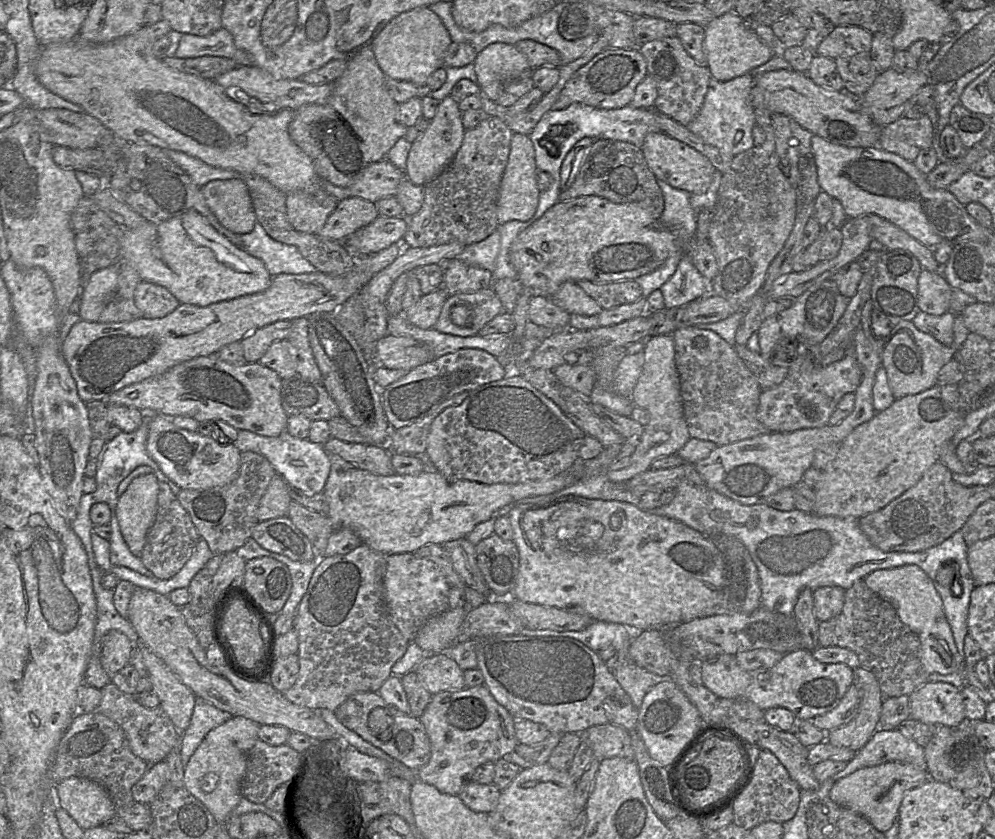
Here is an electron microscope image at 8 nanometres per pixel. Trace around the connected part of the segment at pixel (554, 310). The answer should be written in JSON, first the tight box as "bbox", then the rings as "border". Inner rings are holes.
{"bbox":[528,294,570,331],"border":[[[532,294],[529,302],[528,318],[539,326],[553,331],[568,329],[570,314],[557,306],[550,297]]]}

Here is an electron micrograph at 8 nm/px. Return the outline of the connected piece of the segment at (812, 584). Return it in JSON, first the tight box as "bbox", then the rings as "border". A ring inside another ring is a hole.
{"bbox":[644,462,976,658],"border":[[[685,462],[684,475],[675,492],[675,497],[668,505],[644,511],[679,521],[707,537],[725,534],[741,541],[757,567],[761,606],[764,609],[792,615],[799,593],[804,588],[815,590],[833,586],[847,590],[874,571],[916,565],[931,579],[941,597],[957,650],[965,658],[968,610],[971,593],[976,586],[968,564],[968,546],[961,531],[955,532],[941,544],[920,552],[884,552],[875,547],[862,532],[859,519],[821,517],[796,508],[780,511],[766,504],[743,505],[709,488],[691,463]],[[946,564],[951,564],[948,569],[954,567],[950,572],[955,571],[957,579],[948,582],[950,586],[943,586],[937,581],[938,571]]]}

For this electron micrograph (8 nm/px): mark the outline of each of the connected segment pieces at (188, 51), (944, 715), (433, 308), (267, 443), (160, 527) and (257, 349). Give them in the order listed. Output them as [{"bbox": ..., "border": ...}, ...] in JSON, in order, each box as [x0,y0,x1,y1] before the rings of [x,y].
[{"bbox":[174,28,253,66],"border":[[[224,28],[207,36],[183,33],[174,55],[176,58],[217,56],[234,60],[238,66],[253,66],[253,57],[247,51],[238,49],[233,36]]]},{"bbox":[909,682,968,727],"border":[[[926,682],[909,696],[910,719],[957,727],[968,721],[961,689],[945,682]]]},{"bbox":[404,288,449,328],"border":[[[444,288],[424,294],[404,316],[410,323],[419,328],[433,328],[448,296],[449,294]]]},{"bbox":[233,430,331,496],"border":[[[240,430],[233,444],[240,452],[252,451],[263,455],[271,463],[275,472],[282,476],[290,487],[299,489],[308,496],[323,492],[331,467],[329,454],[323,445],[313,443],[308,438],[295,438],[287,430],[276,437]]]},{"bbox":[142,481,201,580],"border":[[[159,481],[156,519],[149,530],[142,551],[144,566],[160,580],[168,580],[176,575],[191,557],[201,539],[189,513],[183,508],[170,487]]]},{"bbox":[240,320,292,362],"border":[[[280,320],[258,328],[245,336],[240,341],[244,362],[258,362],[273,342],[288,338],[291,325],[292,321]]]}]

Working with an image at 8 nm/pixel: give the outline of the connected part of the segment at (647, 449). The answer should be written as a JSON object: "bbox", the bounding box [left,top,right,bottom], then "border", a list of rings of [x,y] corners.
{"bbox":[607,334,691,483],"border":[[[672,334],[654,335],[644,348],[644,363],[641,374],[632,391],[631,399],[649,413],[649,422],[637,441],[635,452],[613,462],[613,473],[607,474],[616,483],[625,483],[636,475],[651,468],[654,460],[676,454],[691,438],[683,409],[680,392],[680,378],[675,365],[675,346]]]}

